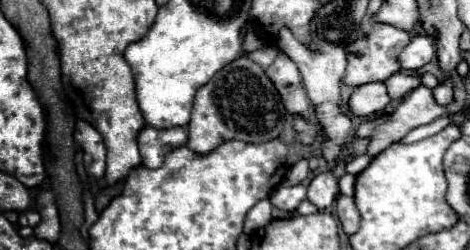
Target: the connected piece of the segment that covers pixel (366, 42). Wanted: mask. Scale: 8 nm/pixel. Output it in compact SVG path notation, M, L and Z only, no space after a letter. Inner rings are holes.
M377 23L371 31L369 37L359 37L355 43L351 43L347 47L347 73L343 77L343 83L351 85L351 87L357 87L357 85L363 85L363 83L371 83L371 81L385 81L387 77L391 77L393 73L401 71L399 67L399 57L397 57L397 51L401 47L405 47L409 43L411 35L407 31L401 31L393 25L385 25L385 23Z

